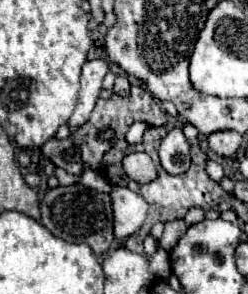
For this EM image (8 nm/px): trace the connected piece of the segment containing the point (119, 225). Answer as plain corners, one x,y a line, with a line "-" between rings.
113,187
111,191
111,199
113,199
113,213
115,213
115,237
117,239
127,239
133,233
139,231
139,227
143,225
145,217
147,217
147,201
127,189
127,187

